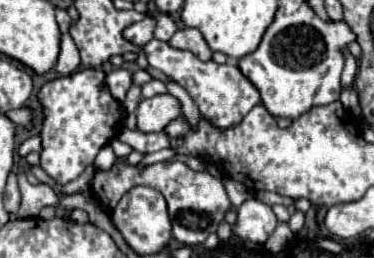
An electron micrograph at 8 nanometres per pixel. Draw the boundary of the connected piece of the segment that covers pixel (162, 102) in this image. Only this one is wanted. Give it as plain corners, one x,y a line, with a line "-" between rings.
170,94
140,100
136,110
136,128
140,132
160,132
180,114
180,108
180,102

